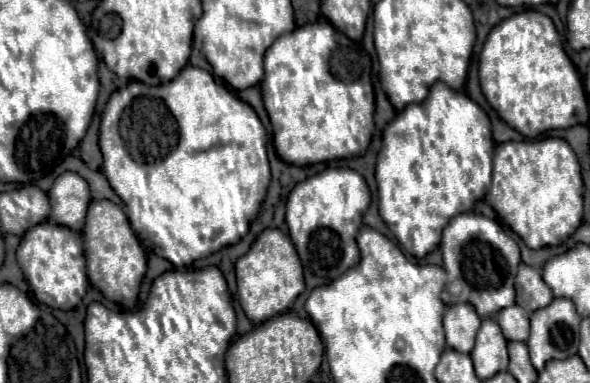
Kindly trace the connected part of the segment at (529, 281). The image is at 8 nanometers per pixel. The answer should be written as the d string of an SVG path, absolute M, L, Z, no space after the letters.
M520 264L516 284L516 304L522 306L526 312L534 312L542 306L548 306L554 300L554 294L542 280L542 274L528 264Z

